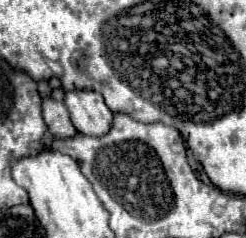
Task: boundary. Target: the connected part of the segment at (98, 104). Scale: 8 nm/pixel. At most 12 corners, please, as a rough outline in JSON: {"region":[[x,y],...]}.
{"region":[[67,91],[65,105],[83,135],[111,129],[113,111],[97,91]]}

